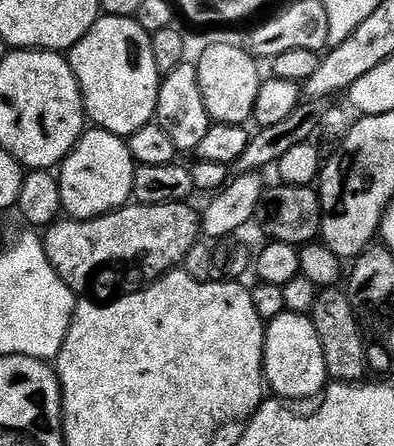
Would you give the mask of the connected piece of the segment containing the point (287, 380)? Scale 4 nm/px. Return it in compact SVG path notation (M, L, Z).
M282 312L266 325L263 333L263 378L268 389L284 402L291 400L311 400L328 387L329 377L325 366L325 350L321 350L321 338L317 326L310 315L302 312Z

